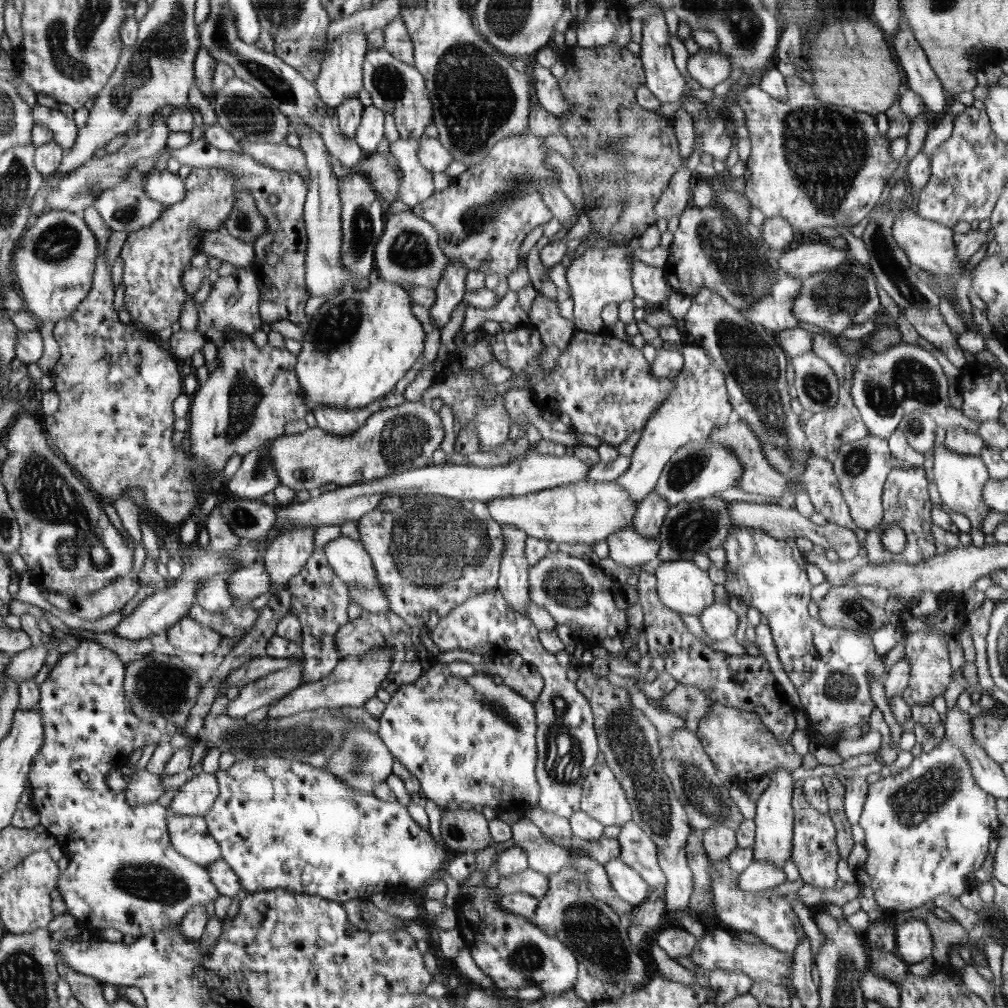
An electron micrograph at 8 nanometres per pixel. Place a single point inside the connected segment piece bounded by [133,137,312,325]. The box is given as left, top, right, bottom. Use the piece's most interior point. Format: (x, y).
(280, 264)

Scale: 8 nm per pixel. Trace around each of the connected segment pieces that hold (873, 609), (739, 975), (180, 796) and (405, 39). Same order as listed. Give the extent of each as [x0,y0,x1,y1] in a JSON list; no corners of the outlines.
[[818,584,890,636],[709,967,753,1004],[168,771,218,817],[384,16,414,65]]

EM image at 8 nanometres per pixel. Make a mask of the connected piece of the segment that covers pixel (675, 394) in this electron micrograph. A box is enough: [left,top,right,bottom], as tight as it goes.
[617,345,734,506]

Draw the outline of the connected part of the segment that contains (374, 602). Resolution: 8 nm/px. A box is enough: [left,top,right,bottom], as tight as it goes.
[322,534,391,614]

